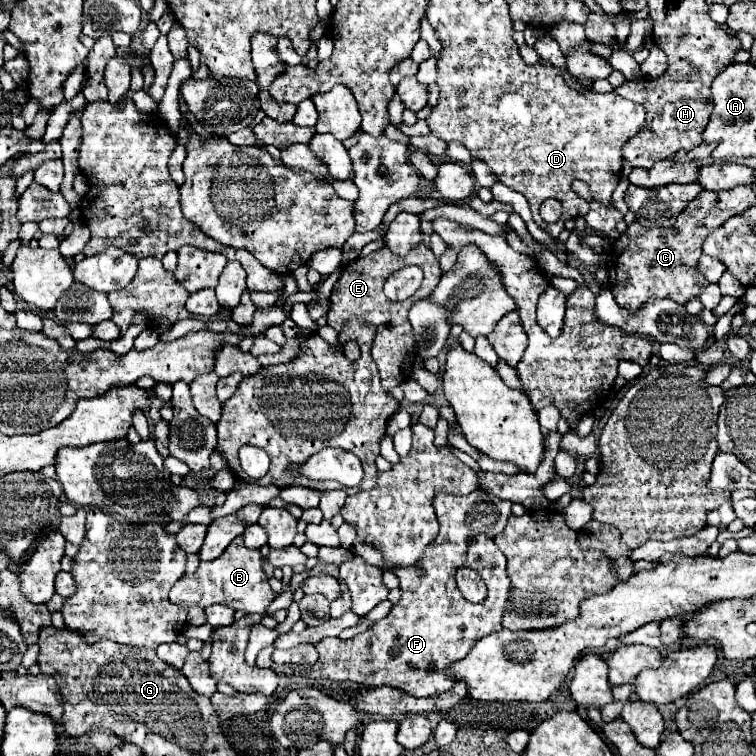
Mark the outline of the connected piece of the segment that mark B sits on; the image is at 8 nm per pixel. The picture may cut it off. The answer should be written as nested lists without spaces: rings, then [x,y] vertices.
[[[242,537],[234,539],[218,559],[210,561],[208,567],[198,567],[196,573],[188,579],[188,583],[176,583],[170,591],[170,601],[180,607],[208,607],[214,603],[222,603],[248,615],[266,615],[268,605],[274,601],[274,597],[276,595],[270,589],[268,577],[262,571],[260,549],[248,549]]]

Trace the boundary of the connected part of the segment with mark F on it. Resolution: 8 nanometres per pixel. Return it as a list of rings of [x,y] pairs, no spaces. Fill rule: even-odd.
[[[472,491],[470,495],[458,497],[458,495],[446,495],[440,493],[434,497],[434,509],[440,523],[440,533],[436,541],[432,543],[432,549],[426,551],[426,555],[410,567],[394,569],[394,575],[400,579],[402,597],[392,607],[392,611],[374,623],[368,631],[352,637],[352,639],[338,639],[338,637],[324,637],[320,643],[316,643],[316,649],[320,653],[318,667],[322,671],[328,669],[330,681],[352,681],[358,685],[368,687],[398,687],[414,697],[430,697],[434,693],[442,693],[454,687],[456,679],[452,679],[446,671],[452,663],[468,655],[468,651],[476,645],[478,639],[492,631],[502,631],[502,617],[508,609],[508,591],[510,591],[510,579],[506,573],[506,559],[504,553],[500,553],[494,545],[496,533],[500,533],[506,527],[512,503],[502,499],[486,499],[484,491]],[[460,567],[474,569],[482,581],[486,583],[488,594],[486,601],[480,605],[472,605],[466,601],[456,585],[456,571]]]

